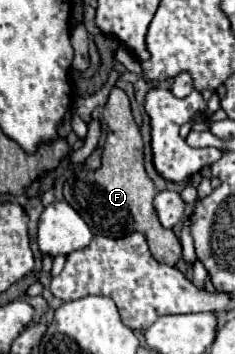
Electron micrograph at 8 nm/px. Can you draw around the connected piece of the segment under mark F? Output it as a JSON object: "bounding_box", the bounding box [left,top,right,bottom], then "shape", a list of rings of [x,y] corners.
{"bounding_box":[63,87,181,267],"shape":[[[113,87],[103,111],[103,119],[109,129],[107,141],[103,145],[103,165],[93,173],[83,169],[77,171],[73,177],[73,189],[63,189],[65,199],[69,205],[73,205],[73,209],[77,209],[77,213],[81,213],[81,217],[85,217],[85,223],[95,235],[119,239],[129,233],[141,233],[149,243],[151,255],[159,263],[173,267],[181,259],[181,241],[173,229],[165,229],[159,223],[157,211],[153,207],[155,185],[143,165],[143,137],[131,115],[131,105],[125,91]]]}

